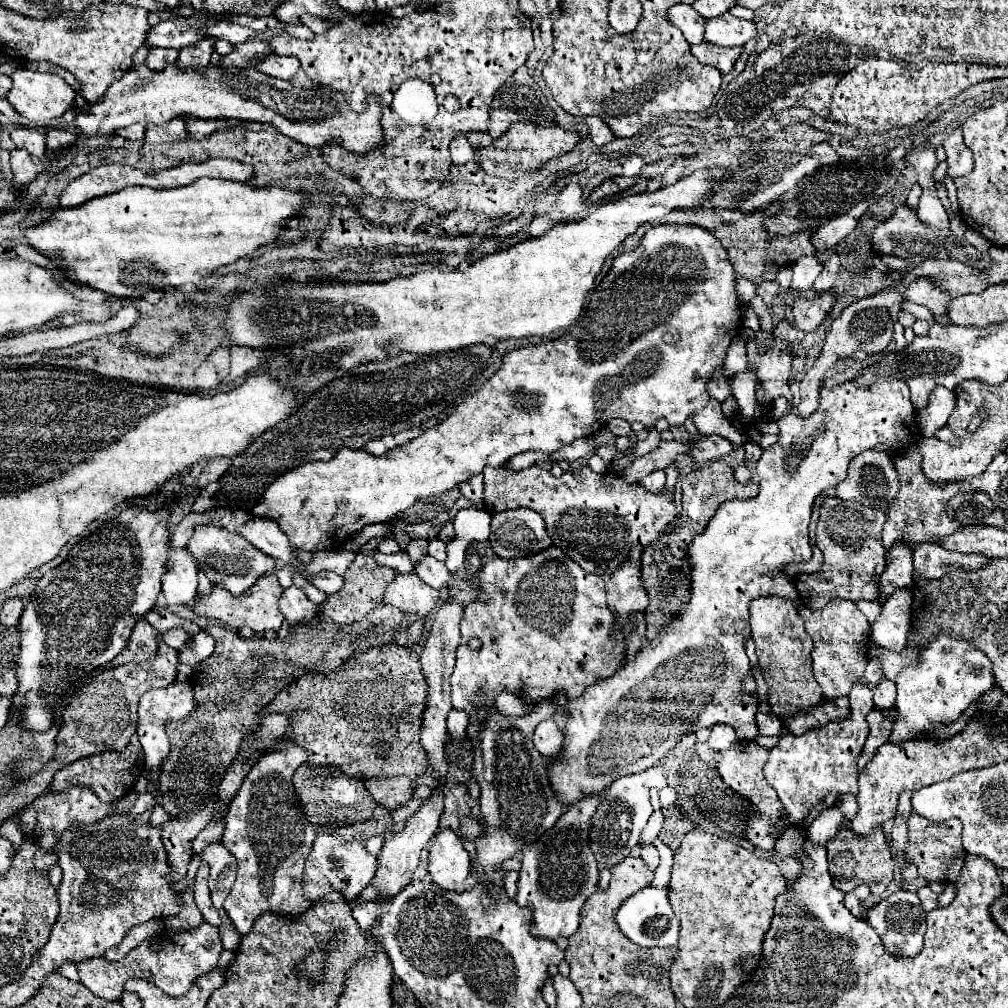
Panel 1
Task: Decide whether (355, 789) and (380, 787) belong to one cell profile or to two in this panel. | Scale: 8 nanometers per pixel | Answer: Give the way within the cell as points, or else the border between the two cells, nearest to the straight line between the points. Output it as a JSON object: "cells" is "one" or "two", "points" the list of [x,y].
{"cells":"two","points":[[366,781],[365,786],[367,787],[367,790],[371,793],[371,796],[373,796],[373,798],[376,800],[376,803],[378,805]]}

